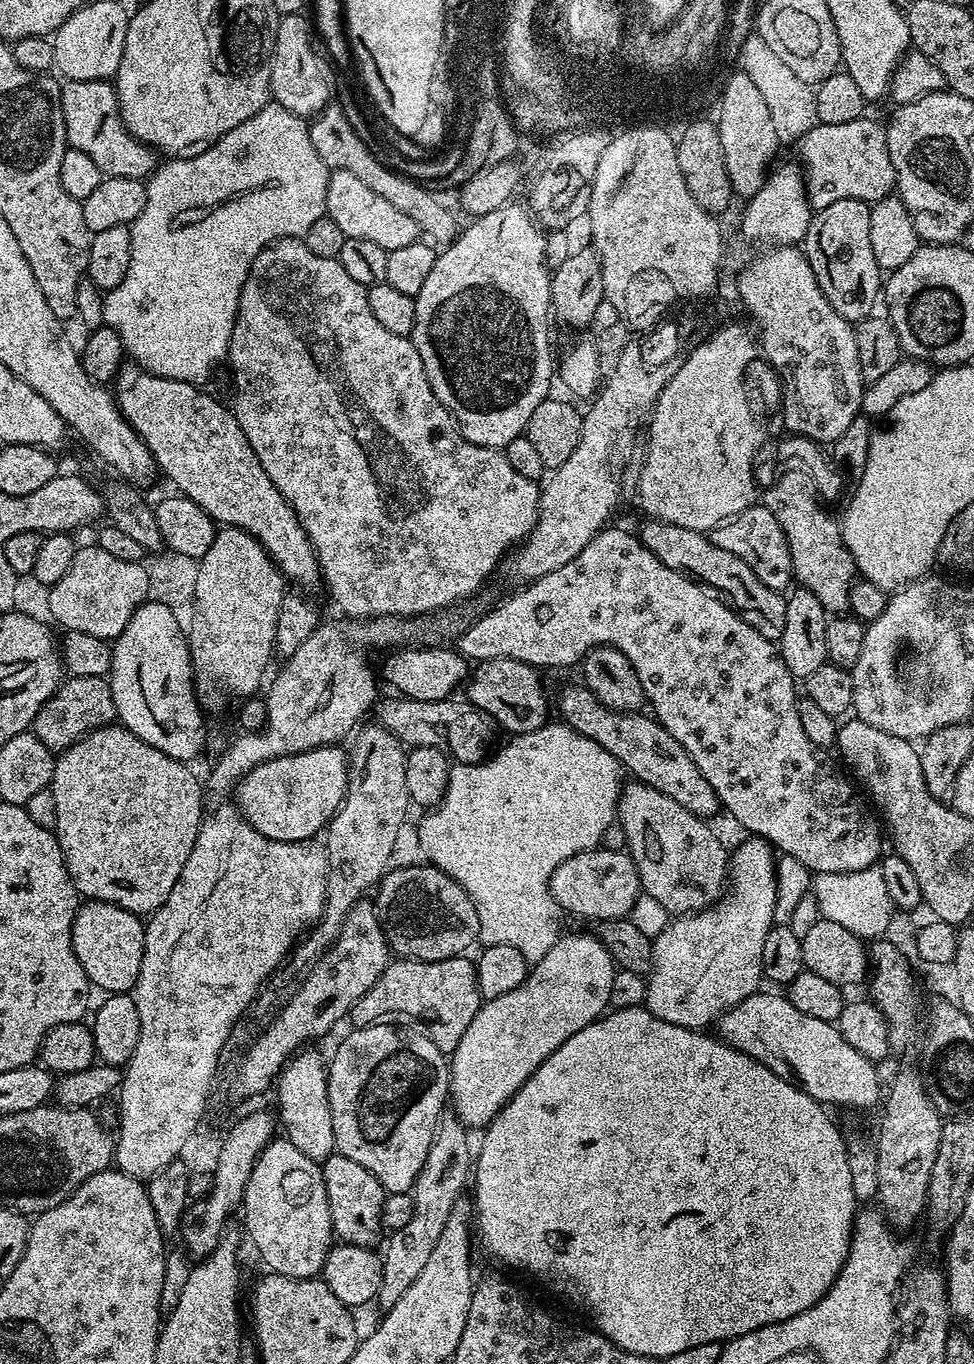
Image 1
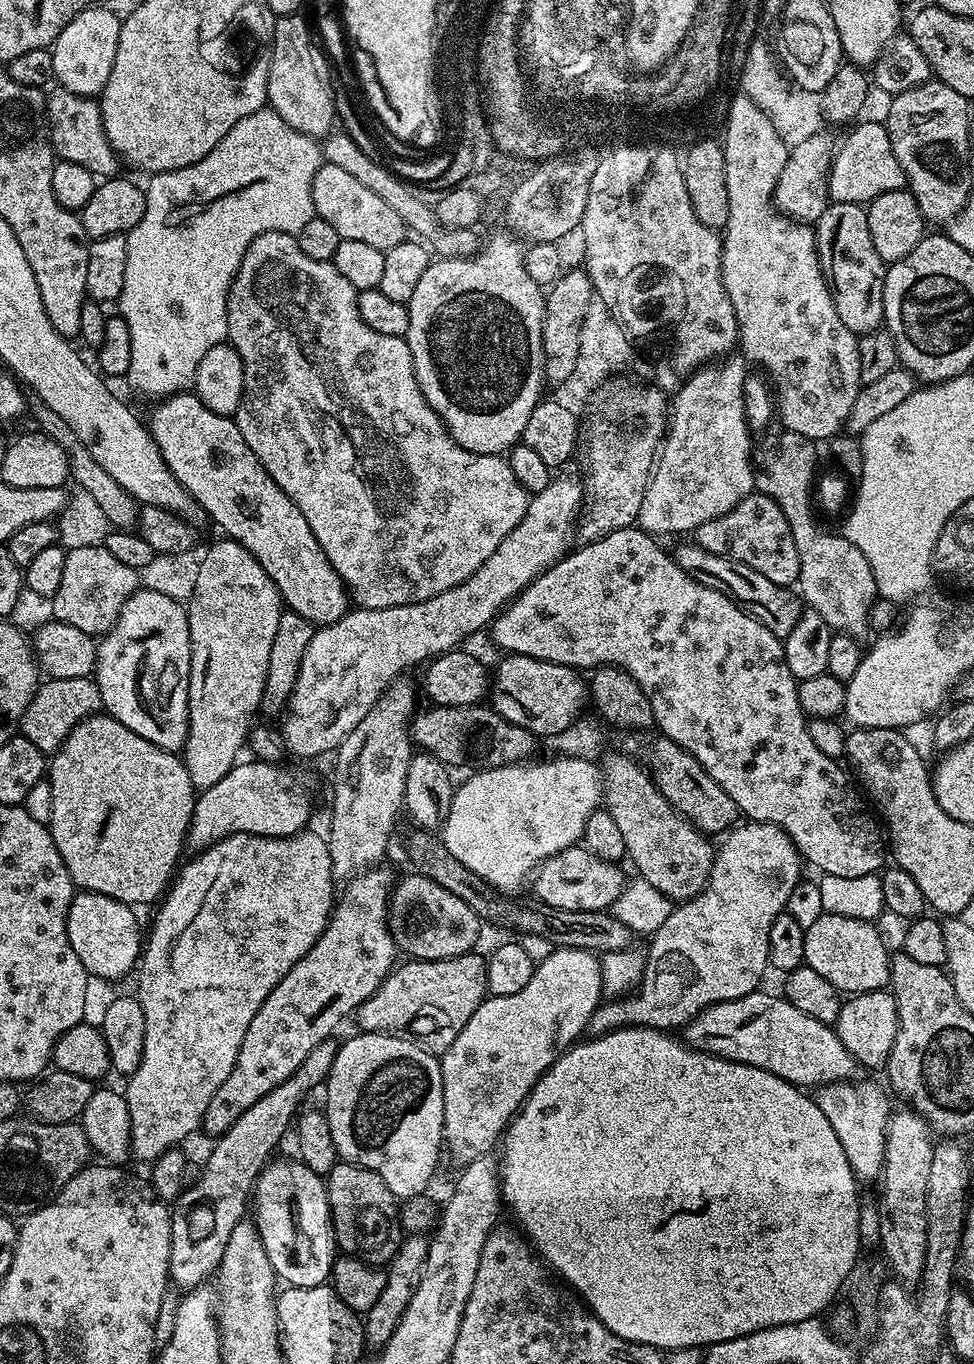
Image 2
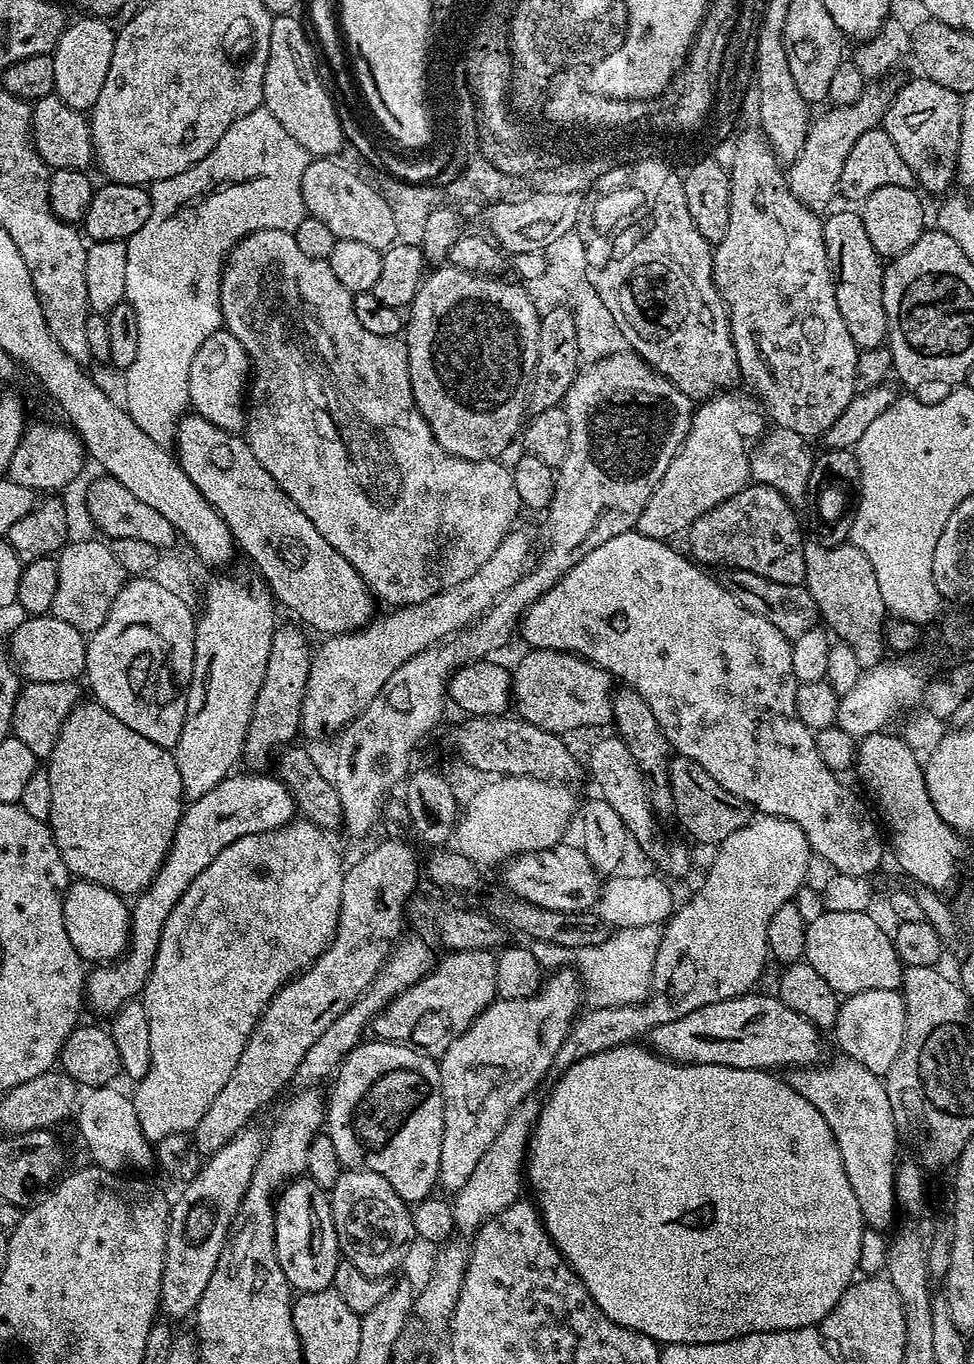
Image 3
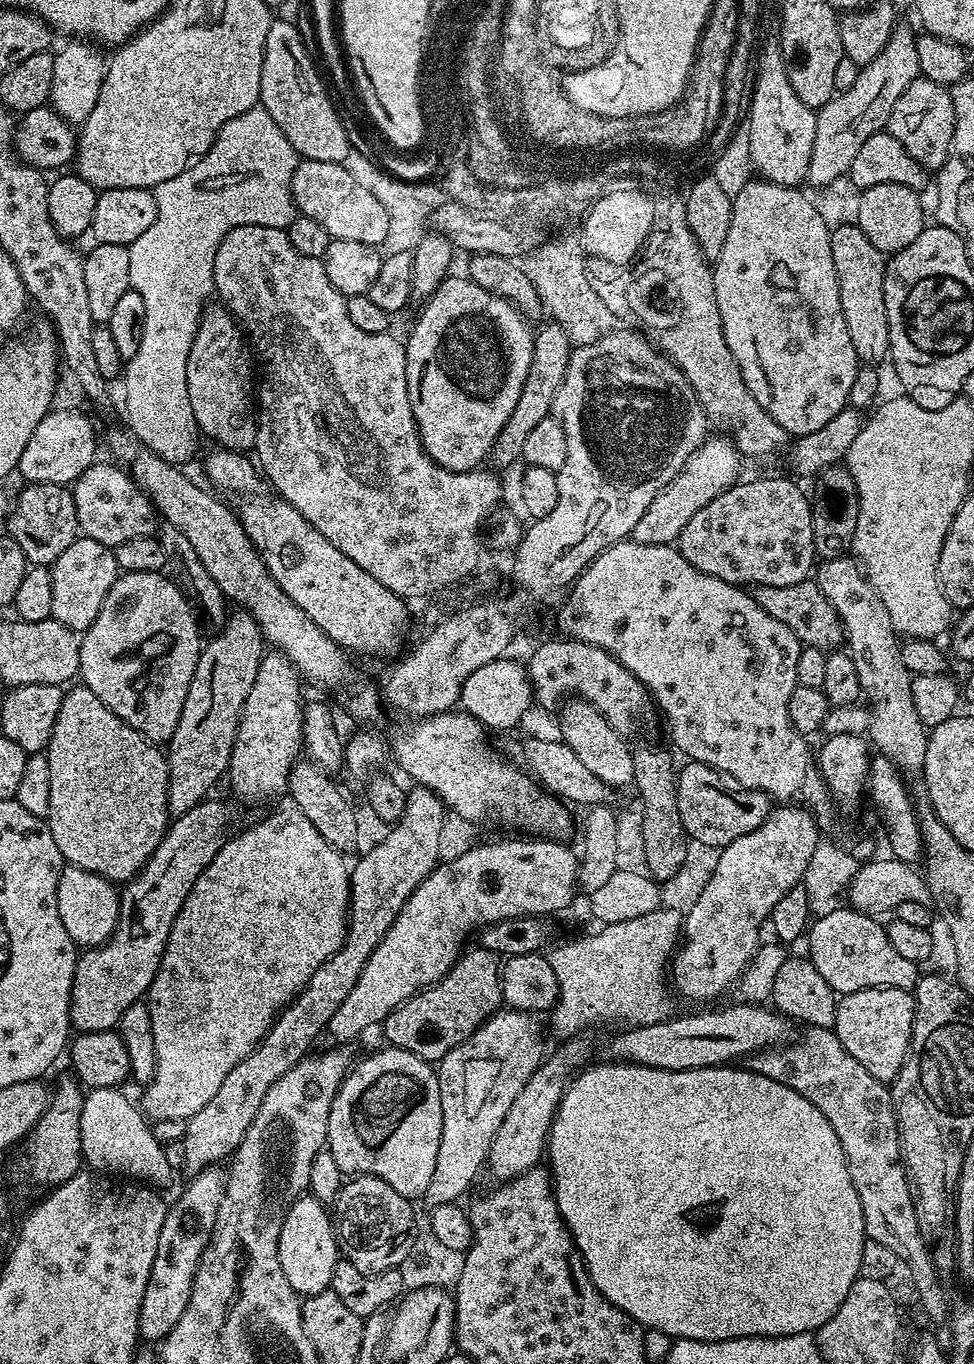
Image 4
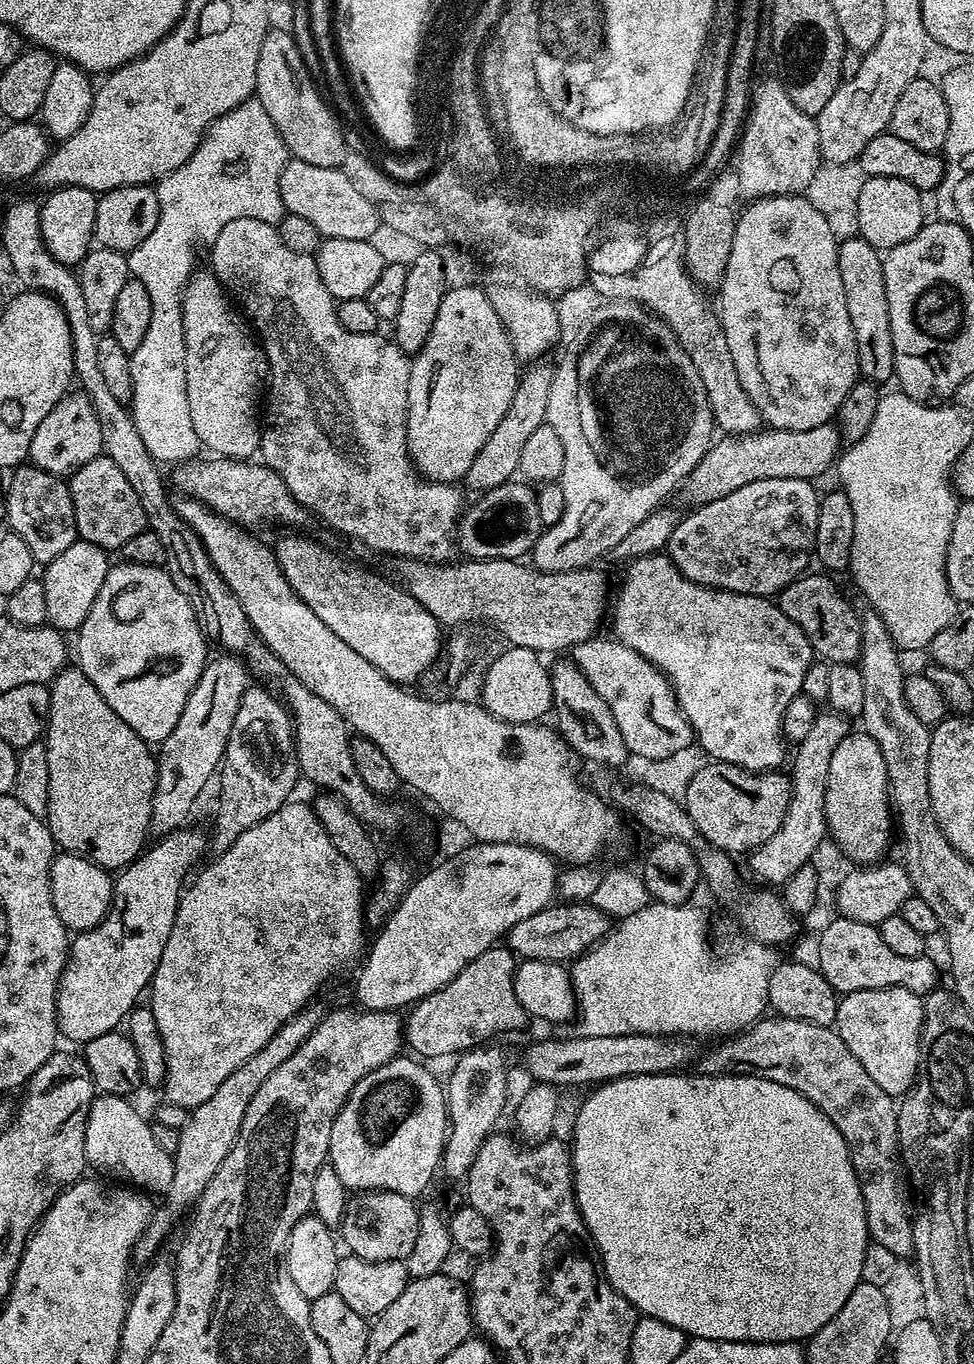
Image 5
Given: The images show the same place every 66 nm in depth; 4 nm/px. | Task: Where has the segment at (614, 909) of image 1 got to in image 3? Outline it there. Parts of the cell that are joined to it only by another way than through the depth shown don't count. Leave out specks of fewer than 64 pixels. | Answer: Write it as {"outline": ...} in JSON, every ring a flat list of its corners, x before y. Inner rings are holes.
{"outline":[[561,842,553,848,537,852,522,852,503,865,503,887,515,899,524,900,546,910,566,910,567,912,586,912,595,909,596,899,600,897,602,877,590,866,583,847,576,848,569,842]]}

